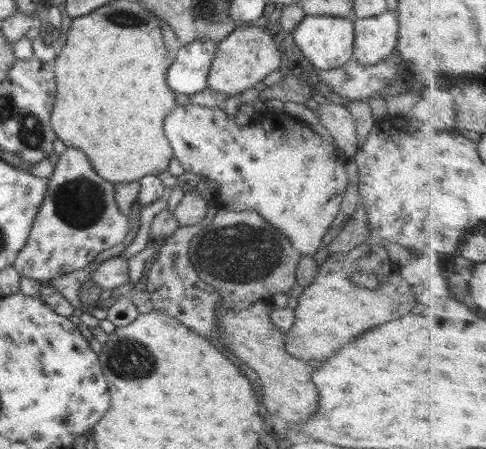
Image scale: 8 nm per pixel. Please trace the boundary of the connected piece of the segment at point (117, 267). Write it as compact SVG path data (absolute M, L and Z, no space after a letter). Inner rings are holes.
M114 256L98 264L89 279L102 290L112 290L128 283L134 275L135 270L131 268L130 262L125 257Z

